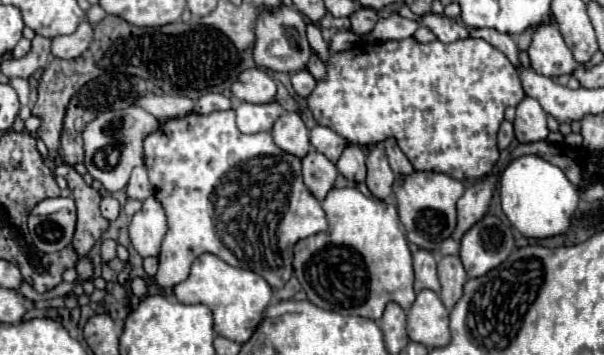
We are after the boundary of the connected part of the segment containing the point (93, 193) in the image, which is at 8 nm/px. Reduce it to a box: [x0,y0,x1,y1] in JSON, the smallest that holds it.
[54,163,108,257]

